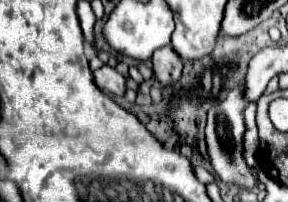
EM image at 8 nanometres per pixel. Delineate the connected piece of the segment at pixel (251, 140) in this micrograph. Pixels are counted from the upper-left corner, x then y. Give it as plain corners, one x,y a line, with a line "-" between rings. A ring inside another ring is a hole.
250,104
246,108
246,162
256,164
256,150
258,150
258,134
256,134
256,122
254,122
256,106

